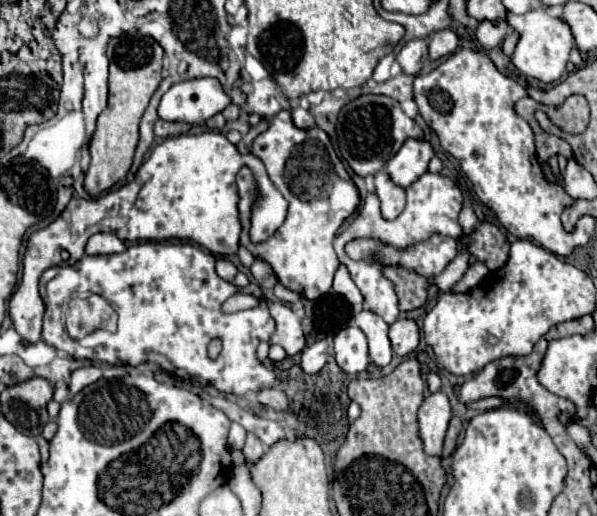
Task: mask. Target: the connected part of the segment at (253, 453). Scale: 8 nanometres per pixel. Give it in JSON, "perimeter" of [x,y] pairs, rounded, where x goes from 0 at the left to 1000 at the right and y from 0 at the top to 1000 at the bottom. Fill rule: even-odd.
{"perimeter":[[[415,839],[412,843],[412,862],[409,862],[405,878],[412,882],[412,893],[429,893],[432,886],[442,882],[442,862],[439,862],[439,855],[425,839]]]}

